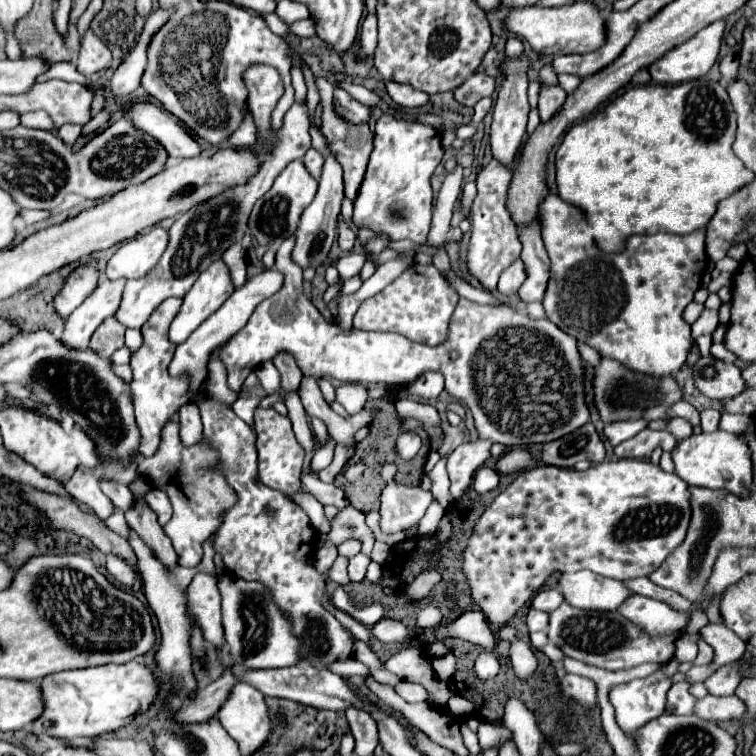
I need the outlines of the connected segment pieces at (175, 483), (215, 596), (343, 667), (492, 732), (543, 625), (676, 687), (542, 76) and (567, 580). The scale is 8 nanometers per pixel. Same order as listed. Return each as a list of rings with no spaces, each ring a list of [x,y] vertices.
[[[168,422],[162,430],[162,440],[152,458],[136,456],[138,474],[144,474],[150,484],[164,490],[170,496],[174,514],[170,522],[164,526],[164,532],[174,544],[174,550],[178,554],[178,564],[196,568],[202,560],[202,542],[220,528],[222,514],[236,502],[234,490],[226,484],[224,476],[214,470],[218,454],[208,446],[206,438],[190,448],[182,446],[178,436],[178,422]]]
[[[198,572],[188,586],[188,608],[194,614],[198,628],[210,648],[222,648],[224,630],[220,618],[220,592],[216,578],[208,572]]]
[[[350,658],[346,662],[334,662],[330,666],[330,670],[336,672],[336,674],[340,674],[340,676],[364,676],[364,674],[368,674],[368,668],[362,662],[354,660],[354,658]]]
[[[481,721],[477,736],[482,750],[492,748],[492,746],[502,746],[506,740],[510,740],[510,732],[506,730],[505,726],[495,727],[486,721]]]
[[[530,610],[526,622],[528,622],[530,632],[546,630],[546,628],[548,628],[548,614],[546,614],[546,612],[540,612],[540,610]]]
[[[678,682],[672,684],[672,688],[668,690],[668,704],[666,704],[666,712],[668,714],[692,714],[696,698],[688,692],[690,684],[686,682]]]
[[[552,62],[544,64],[544,68],[540,70],[539,74],[540,83],[556,85],[558,83],[558,74],[552,70]]]
[[[590,570],[562,574],[558,588],[568,604],[582,610],[618,610],[632,594],[620,580],[612,580]]]

